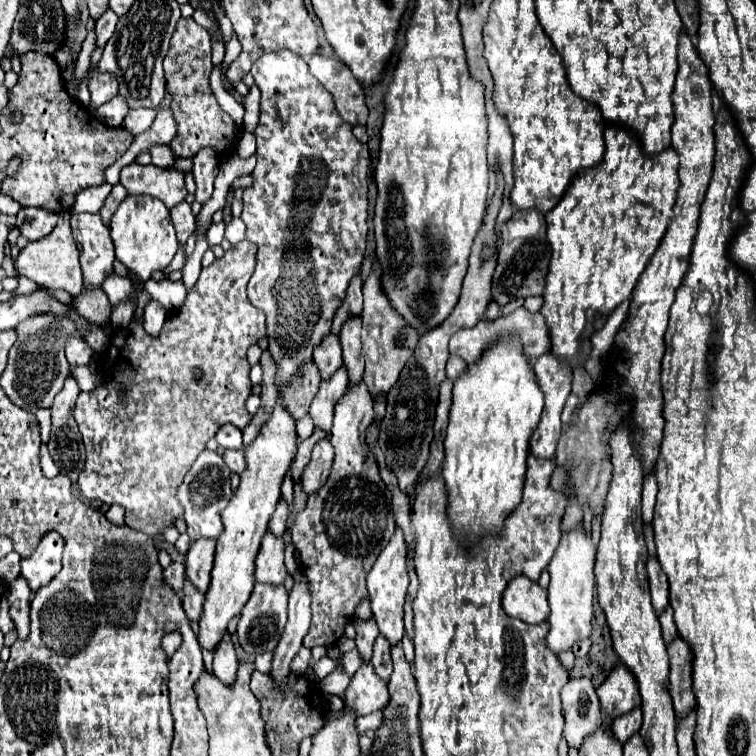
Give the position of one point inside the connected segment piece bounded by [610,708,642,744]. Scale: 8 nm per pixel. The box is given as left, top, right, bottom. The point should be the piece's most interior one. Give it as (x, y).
(622, 729)

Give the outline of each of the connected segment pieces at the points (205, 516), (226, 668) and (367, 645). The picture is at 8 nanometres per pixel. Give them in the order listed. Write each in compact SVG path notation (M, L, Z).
M204 450L198 456L198 460L194 462L194 466L188 470L188 474L184 476L184 482L180 484L180 488L176 492L176 498L184 510L184 520L186 520L188 536L192 542L198 538L218 538L220 536L220 532L222 532L220 514L226 508L230 496L232 496L230 470L226 468L220 454Z
M224 632L222 640L214 648L214 676L220 678L224 684L232 684L236 678L236 668L238 668L238 658L230 640L230 632Z
M354 620L354 626L356 626L356 648L360 652L360 658L362 662L370 662L370 656L372 656L372 646L374 646L374 640L378 638L378 632L376 632L376 624L374 620L368 620L368 622L360 622L360 620Z

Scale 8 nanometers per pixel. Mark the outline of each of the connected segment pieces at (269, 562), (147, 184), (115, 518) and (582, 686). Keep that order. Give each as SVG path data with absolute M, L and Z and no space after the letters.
M266 532L262 538L258 556L256 556L256 582L282 586L288 578L288 570L284 566L284 542L278 536Z
M134 162L120 172L120 182L130 196L136 194L154 196L162 200L166 208L174 208L188 194L184 186L184 174L172 168L160 170L156 166L142 166Z
M112 504L110 510L106 512L106 518L108 518L112 524L122 526L122 524L124 524L124 510L122 510L122 506L120 506L120 504Z
M574 678L568 680L560 696L564 716L562 736L566 738L570 748L580 748L584 738L594 734L604 724L596 690L590 678Z

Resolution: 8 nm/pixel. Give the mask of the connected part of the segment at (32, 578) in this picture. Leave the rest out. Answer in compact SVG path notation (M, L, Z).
M48 532L44 534L44 540L40 540L34 554L22 560L20 574L26 578L32 592L36 592L36 588L46 586L60 572L62 548L64 548L62 536L58 532Z

